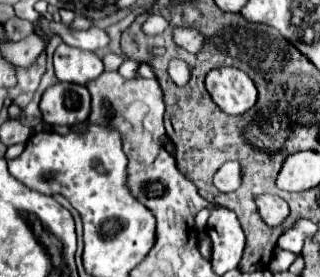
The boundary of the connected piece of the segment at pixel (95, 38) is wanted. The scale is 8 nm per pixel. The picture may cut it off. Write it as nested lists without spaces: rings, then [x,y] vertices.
[[[53,24],[53,32],[59,34],[65,44],[81,48],[81,50],[89,50],[89,52],[101,50],[101,48],[109,46],[109,42],[111,42],[109,34],[97,26],[91,26],[89,30],[73,32],[73,30],[67,30],[67,26],[63,26],[63,24]]]

